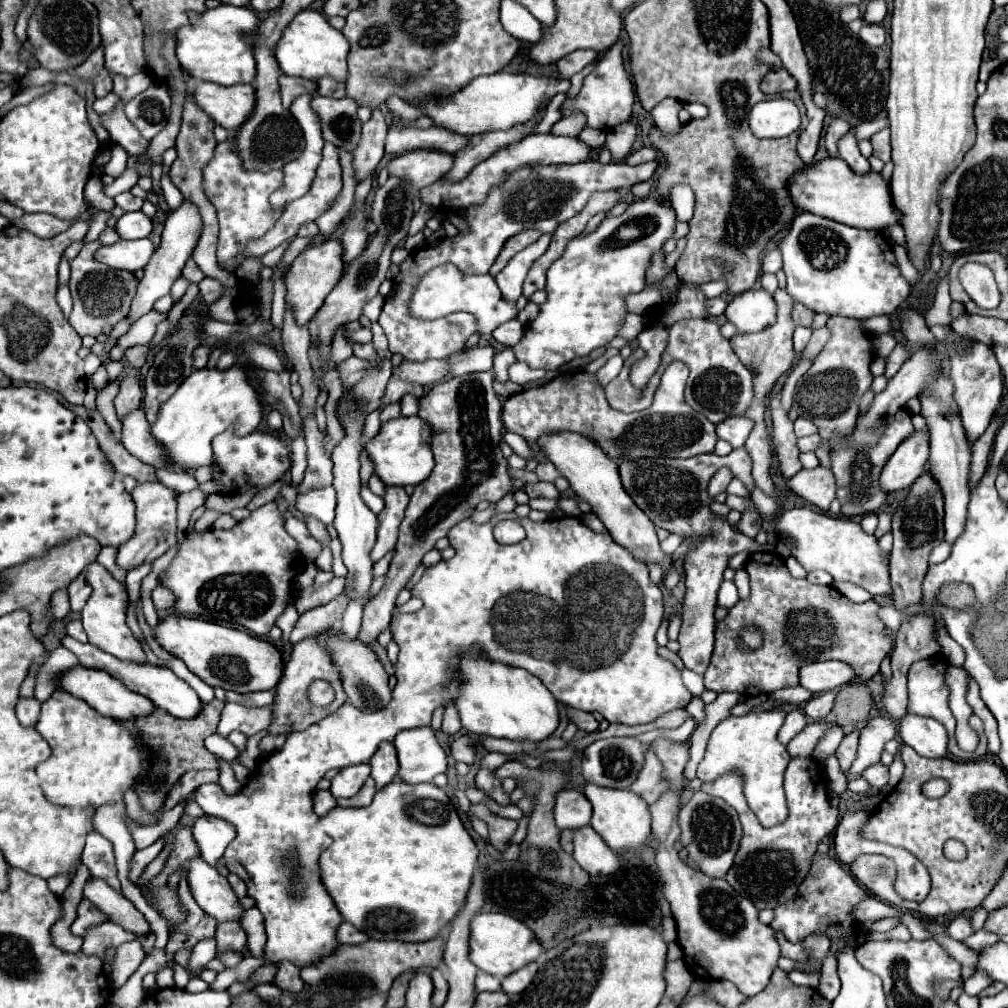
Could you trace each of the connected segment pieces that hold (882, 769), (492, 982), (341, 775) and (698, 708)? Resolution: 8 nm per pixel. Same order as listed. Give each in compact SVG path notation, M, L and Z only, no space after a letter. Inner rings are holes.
M882 762L866 768L862 772L862 778L866 778L868 784L876 790L888 790L888 766L884 766Z
M478 972L476 976L476 990L478 992L494 992L494 990L500 990L500 978L494 978L490 974L484 974L484 972Z
M356 764L350 768L342 768L332 778L330 792L334 798L350 798L362 788L368 776L370 776L370 764Z
M692 698L690 704L686 706L686 712L696 720L696 722L702 722L704 720L704 702L700 698Z

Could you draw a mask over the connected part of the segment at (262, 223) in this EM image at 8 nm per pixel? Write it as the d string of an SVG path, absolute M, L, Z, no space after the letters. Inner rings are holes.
M230 132L226 142L218 142L214 150L214 158L204 166L204 180L202 188L208 200L216 206L218 212L218 224L220 224L220 234L218 234L218 264L226 270L236 274L238 266L238 256L244 252L246 244L250 240L262 238L278 218L282 216L282 210L274 210L270 204L270 194L282 188L282 170L270 170L270 172L260 172L260 170L246 170L242 166L240 154L234 148L234 136L236 132Z

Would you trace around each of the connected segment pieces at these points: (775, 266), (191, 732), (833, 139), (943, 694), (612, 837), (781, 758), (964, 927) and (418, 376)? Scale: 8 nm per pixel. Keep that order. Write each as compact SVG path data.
M774 248L774 250L770 250L770 252L764 256L764 260L762 260L762 272L772 272L772 274L776 274L780 268L782 268L782 254L780 254L778 248Z
M214 698L210 704L204 704L202 716L190 718L190 720L174 718L172 714L168 714L164 710L156 710L150 716L142 716L142 718L134 720L134 726L142 738L142 744L150 754L148 756L148 768L146 768L146 772L140 774L140 778L136 780L136 786L134 786L134 792L138 794L140 804L146 812L150 812L150 814L160 812L168 792L180 780L182 774L192 770L204 770L204 768L208 768L208 770L220 768L216 756L206 750L204 740L216 732L222 708L224 708L224 702Z
M834 118L826 130L826 150L830 152L830 156L836 156L838 148L836 148L836 142L850 130L850 124L842 118Z
M928 658L928 660L920 660L920 662L914 662L910 672L908 672L908 692L910 692L910 698L908 698L908 714L916 714L916 716L928 716L928 718L934 718L938 720L940 724L946 726L948 730L948 736L950 736L950 754L958 760L976 760L980 756L984 756L988 752L986 748L986 736L984 736L984 726L982 726L982 720L972 714L970 716L970 726L978 732L980 736L980 746L976 748L976 752L964 752L958 748L956 744L956 738L954 738L954 728L956 728L956 718L954 714L950 712L948 708L948 694L950 690L946 688L946 682L944 682L944 672L946 672L946 664L938 658Z
M586 784L584 796L592 802L592 808L594 808L590 826L602 836L602 840L612 850L628 852L628 850L638 850L644 846L644 842L650 836L650 812L648 812L648 804L640 796L634 796L634 792L630 790L598 788L596 784Z
M784 710L750 712L746 716L730 716L722 720L710 734L704 760L698 764L702 782L716 780L728 770L740 770L744 776L744 796L762 826L780 824L788 816L784 798L784 770L790 762L786 746L778 740L778 730L786 718Z
M964 916L952 920L946 930L946 934L948 934L950 938L954 938L954 940L966 940L972 932L974 932L974 930L972 930L972 926L970 926L970 918L964 918Z
M448 358L446 360L424 360L424 362L404 360L398 368L392 370L392 374L406 382L428 386L428 384L440 382L448 370L450 370Z

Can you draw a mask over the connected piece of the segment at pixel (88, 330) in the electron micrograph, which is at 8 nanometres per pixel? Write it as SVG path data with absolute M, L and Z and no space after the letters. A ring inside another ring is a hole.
M100 240L86 242L80 254L74 260L70 260L70 290L72 290L74 308L72 308L68 322L74 326L74 330L80 336L108 334L112 326L126 316L130 302L136 294L136 286L138 286L138 280L132 272L110 268L94 258L100 246L102 246Z

